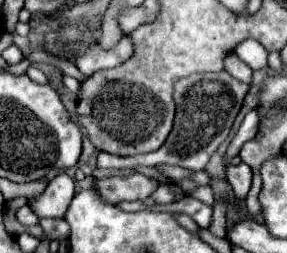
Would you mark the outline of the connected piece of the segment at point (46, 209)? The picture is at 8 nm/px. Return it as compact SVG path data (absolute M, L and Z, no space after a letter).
M60 172L42 194L28 202L28 206L38 218L64 218L74 194L74 180L66 172Z

